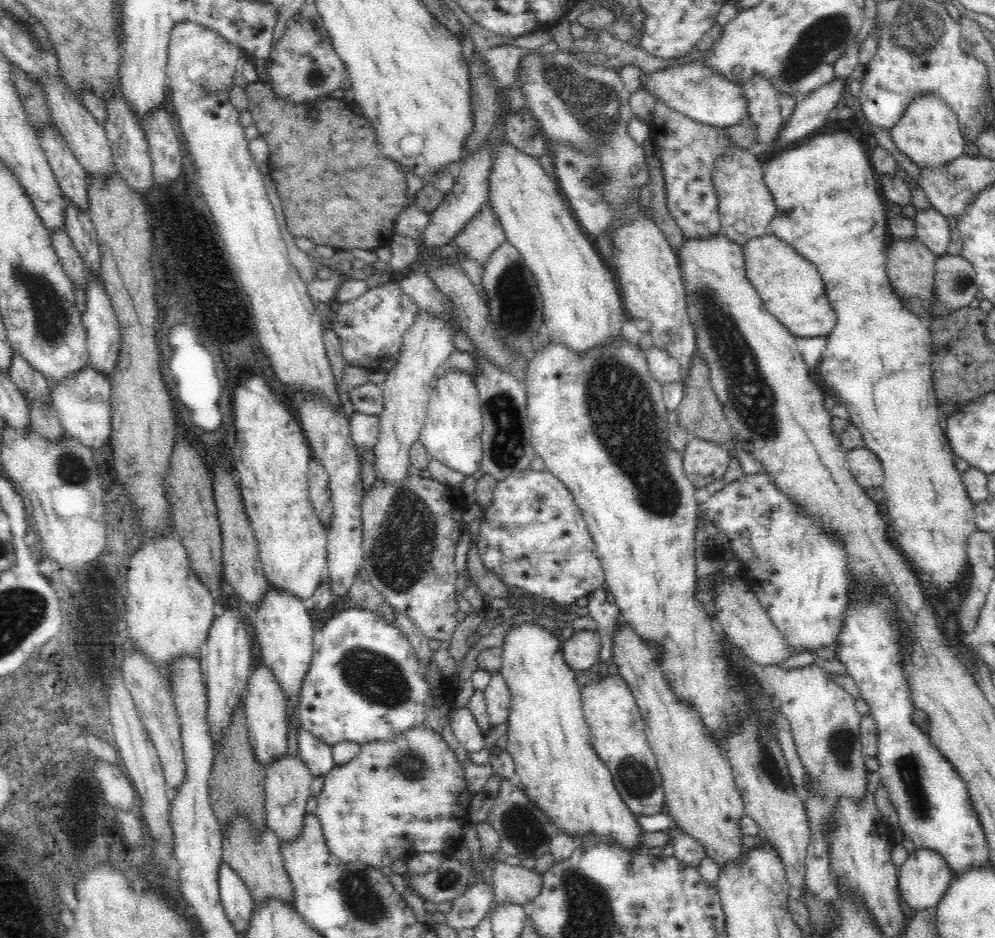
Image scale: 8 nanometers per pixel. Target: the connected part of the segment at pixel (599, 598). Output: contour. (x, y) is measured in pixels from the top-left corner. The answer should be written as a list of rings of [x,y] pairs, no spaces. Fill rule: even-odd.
[[[597,588],[587,594],[589,615],[596,620],[600,632],[616,636],[616,628],[620,626],[620,609],[611,604],[606,597],[606,590]]]

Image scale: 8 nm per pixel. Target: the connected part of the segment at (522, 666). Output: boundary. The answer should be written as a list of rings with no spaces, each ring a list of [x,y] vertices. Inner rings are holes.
[[[525,622],[514,625],[507,632],[502,649],[499,672],[510,689],[511,704],[507,723],[501,730],[507,736],[507,752],[515,762],[518,785],[546,813],[559,832],[576,840],[582,834],[593,834],[592,840],[618,845],[628,853],[636,853],[640,850],[642,827],[620,797],[610,770],[592,747],[591,731],[581,704],[581,690],[574,679],[575,671],[566,664],[561,653],[561,641],[541,625]]]

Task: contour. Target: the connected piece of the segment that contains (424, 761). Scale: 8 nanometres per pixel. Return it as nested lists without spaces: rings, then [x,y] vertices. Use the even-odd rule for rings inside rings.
[[[422,724],[416,726],[416,728],[404,730],[402,734],[398,734],[398,736],[392,738],[392,740],[380,740],[380,742],[368,742],[368,744],[362,744],[358,756],[352,758],[347,764],[335,766],[335,768],[325,777],[322,791],[316,798],[316,815],[319,818],[328,849],[332,852],[332,855],[340,858],[340,861],[360,861],[381,870],[383,866],[390,866],[394,861],[399,859],[407,860],[417,853],[441,852],[444,848],[452,846],[454,842],[463,839],[462,828],[471,824],[468,814],[473,795],[474,793],[470,792],[468,786],[466,786],[461,752],[453,752],[450,750],[441,734]]]

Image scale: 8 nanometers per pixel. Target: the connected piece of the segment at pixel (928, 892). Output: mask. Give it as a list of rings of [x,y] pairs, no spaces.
[[[916,849],[899,868],[899,894],[912,910],[934,910],[953,880],[948,863],[930,849]]]

